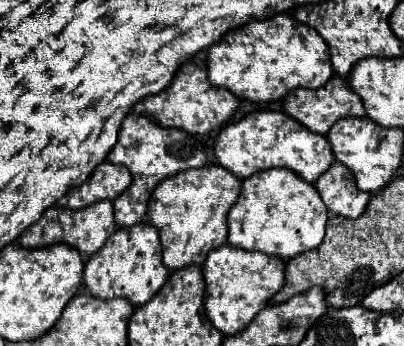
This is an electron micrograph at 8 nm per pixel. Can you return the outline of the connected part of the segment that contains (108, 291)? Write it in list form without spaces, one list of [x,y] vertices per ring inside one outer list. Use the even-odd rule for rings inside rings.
[[[140,222],[130,228],[118,228],[108,242],[90,256],[84,266],[84,284],[92,296],[112,300],[126,298],[132,306],[142,306],[164,286],[170,270],[162,264],[162,248],[158,230],[146,222]]]

